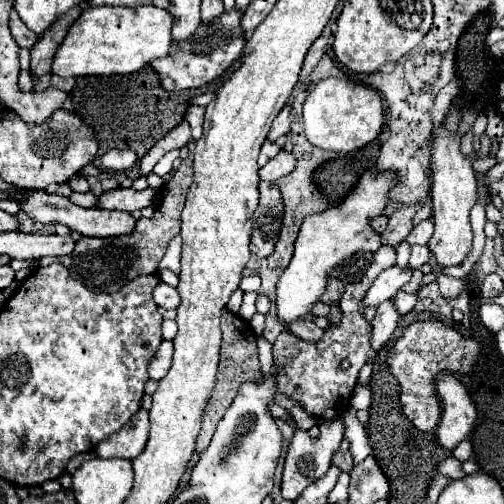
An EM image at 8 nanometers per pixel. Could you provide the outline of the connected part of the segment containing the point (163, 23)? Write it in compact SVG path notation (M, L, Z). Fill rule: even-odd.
M146 4L146 6L138 6L138 8L130 8L130 6L96 6L90 8L86 12L80 14L80 18L68 28L66 38L62 40L54 62L52 62L52 72L68 78L68 76L110 76L110 74L132 74L132 72L140 72L142 68L150 66L152 60L156 58L164 58L170 50L172 44L172 22L174 16L164 10L158 8L154 4Z

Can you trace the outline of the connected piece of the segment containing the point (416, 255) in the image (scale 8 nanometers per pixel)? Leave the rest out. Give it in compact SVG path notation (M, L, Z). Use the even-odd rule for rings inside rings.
M412 246L410 268L418 270L418 268L422 268L428 262L430 262L430 250L428 250L428 246Z

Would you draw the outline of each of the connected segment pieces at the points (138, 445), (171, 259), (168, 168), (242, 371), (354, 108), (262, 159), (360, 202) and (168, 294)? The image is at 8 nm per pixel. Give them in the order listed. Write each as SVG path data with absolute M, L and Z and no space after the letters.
M140 408L128 420L128 424L122 426L122 430L118 430L112 436L108 436L106 440L102 440L96 446L96 456L98 458L134 460L144 450L144 446L148 442L148 430L150 430L148 412L144 408Z
M176 236L170 242L170 246L168 246L168 250L166 250L164 258L162 258L160 268L170 268L176 276L180 274L180 236Z
M170 150L170 152L164 154L164 156L160 158L160 162L154 166L154 172L156 172L158 176L170 174L170 172L172 172L172 164L174 164L176 158L178 158L178 150Z
M224 308L222 310L222 348L220 348L220 362L218 362L218 378L216 378L214 390L210 394L210 400L206 404L206 414L202 414L202 428L200 428L196 448L194 448L196 454L202 454L208 448L210 438L216 430L216 424L224 416L230 402L234 400L238 386L246 380L254 380L258 376L258 370L260 370L258 346L256 346L256 334L252 330L252 326L246 320L242 320L240 316L236 316L234 312Z
M326 78L308 94L302 110L304 134L310 144L336 154L350 154L378 138L384 126L384 106L376 90L352 80Z
M264 142L262 144L262 150L260 150L260 156L258 156L258 166L264 166L268 160L272 160L276 154L280 152L280 148L272 142Z
M364 172L358 180L358 186L338 208L328 208L320 214L306 216L300 234L296 238L296 250L292 262L284 270L276 286L276 316L282 326L288 330L290 324L304 320L310 314L312 306L320 300L326 290L332 268L336 268L344 258L350 258L354 252L376 252L380 248L380 234L370 228L370 220L378 214L384 214L390 206L388 190L394 184L390 174L370 174Z
M160 282L156 288L154 288L154 302L166 310L170 308L178 308L180 304L180 296L178 296L178 290Z

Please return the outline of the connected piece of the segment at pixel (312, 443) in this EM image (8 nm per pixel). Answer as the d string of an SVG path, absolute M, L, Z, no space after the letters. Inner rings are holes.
M336 418L336 420L321 420L326 421L322 422L322 432L320 432L320 438L316 438L316 440L312 440L304 430L300 430L300 428L296 428L296 432L294 432L294 438L292 438L292 442L290 442L290 446L288 446L288 456L286 456L286 464L284 464L284 476L282 476L282 496L286 498L286 500L296 500L302 492L304 492L304 488L308 486L308 484L312 484L314 480L318 480L320 476L324 476L326 474L326 470L330 468L330 464L332 464L332 456L334 456L334 452L338 452L340 450L340 442L342 442L342 436L344 436L344 424L342 424L342 420L340 418Z

